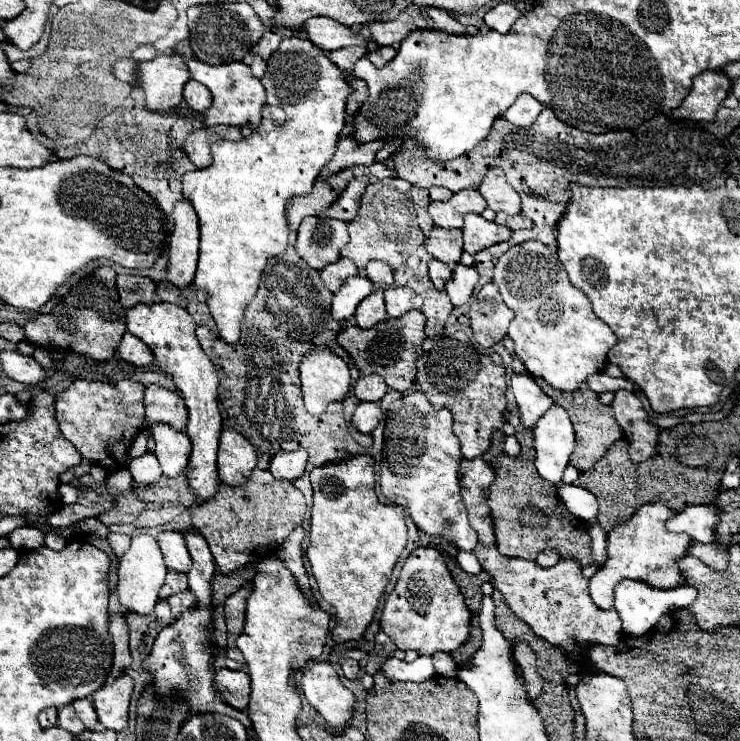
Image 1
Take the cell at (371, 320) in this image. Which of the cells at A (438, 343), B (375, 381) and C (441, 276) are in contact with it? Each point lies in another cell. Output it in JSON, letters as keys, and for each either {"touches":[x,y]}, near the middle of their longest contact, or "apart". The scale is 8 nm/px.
{"A":"apart","B":"apart","C":"apart"}

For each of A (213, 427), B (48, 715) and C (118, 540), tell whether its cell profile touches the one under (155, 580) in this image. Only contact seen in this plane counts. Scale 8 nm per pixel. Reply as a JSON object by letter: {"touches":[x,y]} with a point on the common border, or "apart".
{"A":"apart","B":"apart","C":{"touches":[128,547]}}

